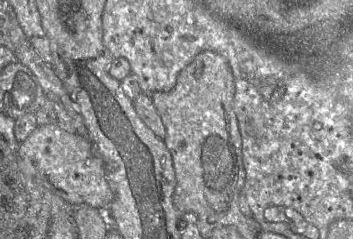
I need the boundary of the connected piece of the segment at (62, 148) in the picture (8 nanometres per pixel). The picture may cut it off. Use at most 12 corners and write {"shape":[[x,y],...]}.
{"shape":[[38,126],[17,154],[71,205],[114,199],[88,137]]}

